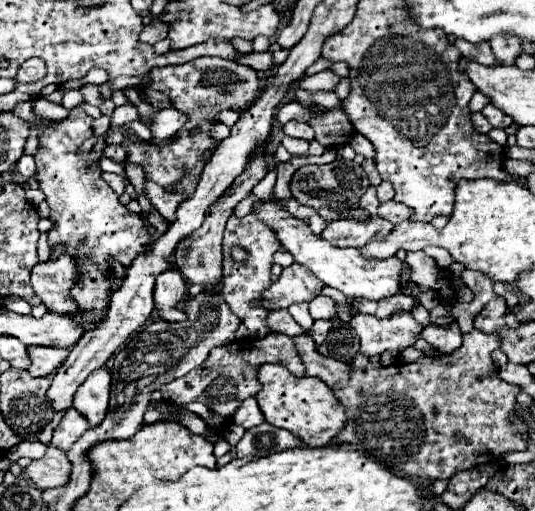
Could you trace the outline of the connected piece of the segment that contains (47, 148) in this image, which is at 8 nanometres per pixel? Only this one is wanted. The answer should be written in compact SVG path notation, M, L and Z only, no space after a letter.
M82 106L70 110L64 120L46 120L36 116L36 122L30 122L30 128L38 134L38 152L36 160L36 180L38 188L46 194L46 202L50 206L50 218L56 222L54 230L50 230L50 246L66 244L70 256L82 264L82 284L74 288L74 300L82 304L88 322L102 320L102 312L106 312L106 304L110 300L110 292L106 292L106 280L102 280L102 268L106 268L106 256L114 256L120 264L130 264L142 248L150 242L148 224L132 214L124 204L118 202L118 196L108 188L102 178L102 170L96 162L88 162L94 152L80 152L80 144L88 140L92 130L92 118L84 112Z

